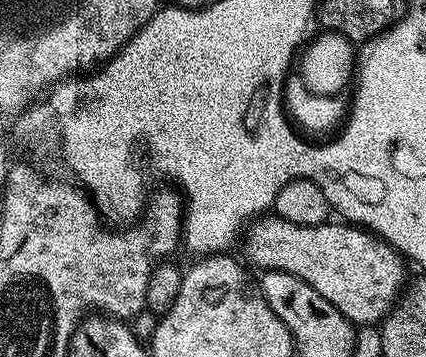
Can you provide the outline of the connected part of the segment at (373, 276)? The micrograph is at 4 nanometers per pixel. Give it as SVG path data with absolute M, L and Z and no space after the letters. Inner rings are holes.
M264 214L252 220L246 229L243 252L259 270L276 268L313 286L313 290L317 290L325 302L333 302L352 325L378 325L404 291L409 280L408 265L391 245L367 229L350 222L338 223L293 226L293 222L285 222L285 218Z

